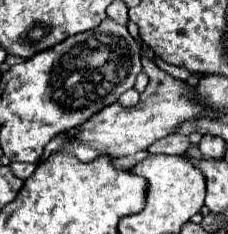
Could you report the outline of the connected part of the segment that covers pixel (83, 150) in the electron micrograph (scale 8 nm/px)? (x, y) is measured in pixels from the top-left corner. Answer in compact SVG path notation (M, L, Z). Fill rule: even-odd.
M141 56L143 60L143 72L151 78L145 92L141 94L139 102L131 108L125 108L121 104L113 104L97 114L93 114L85 124L77 126L77 134L73 140L63 144L65 152L71 152L81 162L93 162L99 156L109 158L121 158L127 154L135 154L141 150L147 150L153 142L165 138L167 134L173 134L175 128L189 120L189 118L201 118L201 112L205 108L193 104L189 100L189 92L181 80L175 80L167 72L159 70L155 62L147 56Z

